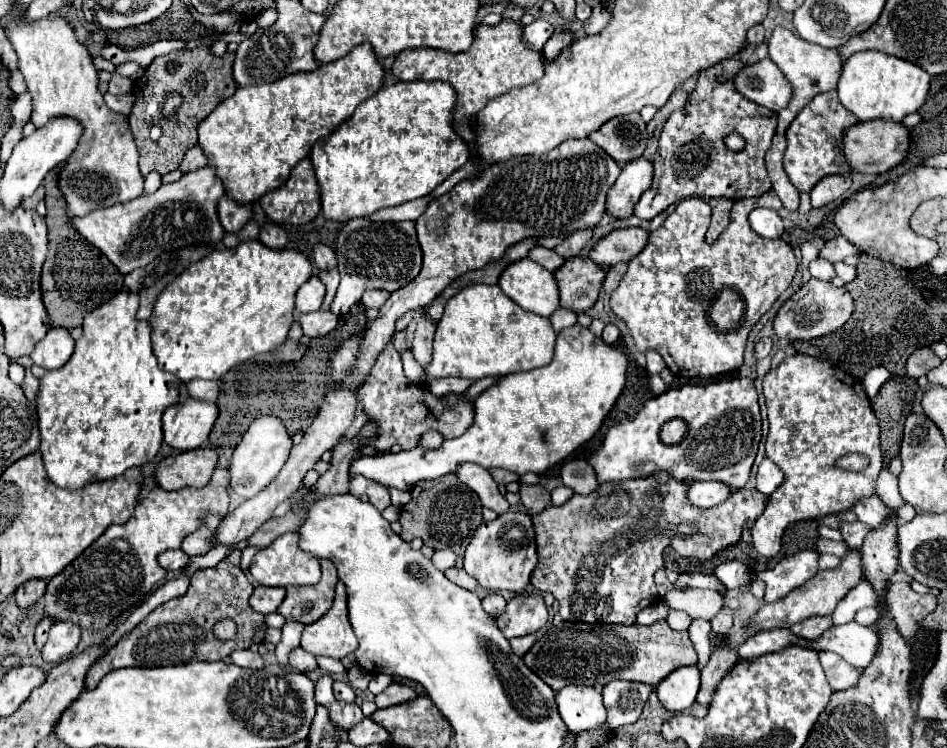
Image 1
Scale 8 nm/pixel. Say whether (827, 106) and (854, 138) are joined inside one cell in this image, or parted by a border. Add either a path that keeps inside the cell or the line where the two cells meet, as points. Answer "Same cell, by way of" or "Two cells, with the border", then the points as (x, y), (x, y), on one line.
Two cells, with the border (853, 172), (852, 167), (848, 164), (848, 161), (846, 160), (843, 151), (843, 139), (846, 130), (849, 130), (852, 126), (855, 126), (859, 121)

